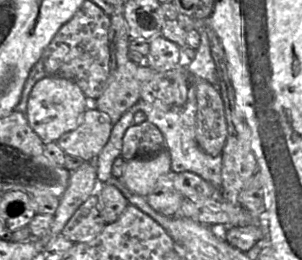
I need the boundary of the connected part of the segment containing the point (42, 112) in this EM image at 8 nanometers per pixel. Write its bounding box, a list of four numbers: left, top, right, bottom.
[26,75,89,144]

